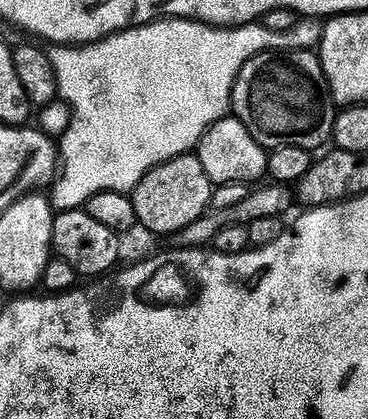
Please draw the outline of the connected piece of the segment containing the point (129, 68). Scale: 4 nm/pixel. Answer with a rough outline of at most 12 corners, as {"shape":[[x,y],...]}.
{"shape":[[161,19],[47,50],[59,212],[131,194],[229,116],[288,33]]}

